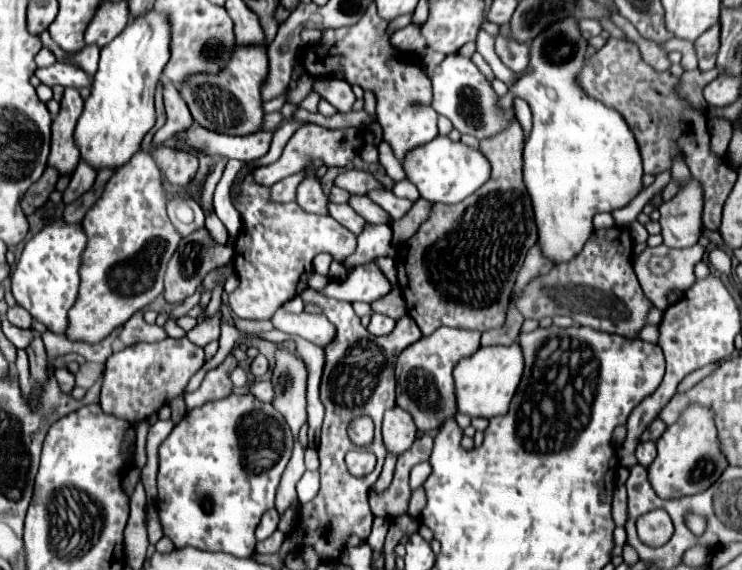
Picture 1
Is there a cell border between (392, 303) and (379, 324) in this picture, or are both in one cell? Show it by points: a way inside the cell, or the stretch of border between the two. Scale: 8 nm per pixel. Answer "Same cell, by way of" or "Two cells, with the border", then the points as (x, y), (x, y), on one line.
Two cells, with the border (373, 313), (387, 315), (388, 317), (391, 317), (392, 319), (396, 320)

